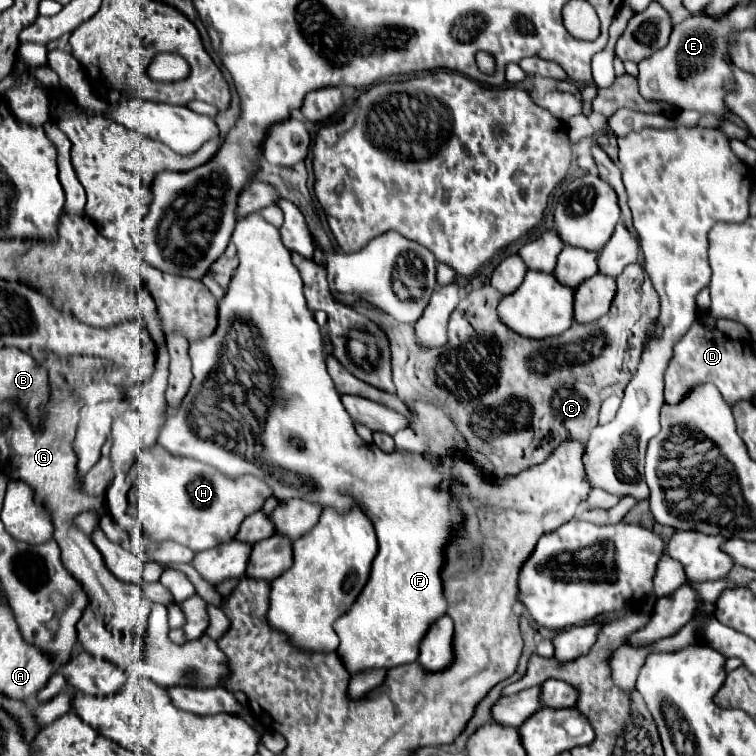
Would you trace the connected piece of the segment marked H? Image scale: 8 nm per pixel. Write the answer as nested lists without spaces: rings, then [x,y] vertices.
[[[158,443],[136,455],[136,465],[128,481],[130,491],[124,491],[124,497],[118,489],[106,489],[110,515],[120,525],[140,525],[146,537],[154,541],[176,541],[194,553],[232,541],[240,523],[260,511],[264,499],[272,495],[270,489],[252,475],[230,479],[210,465],[176,457]]]

